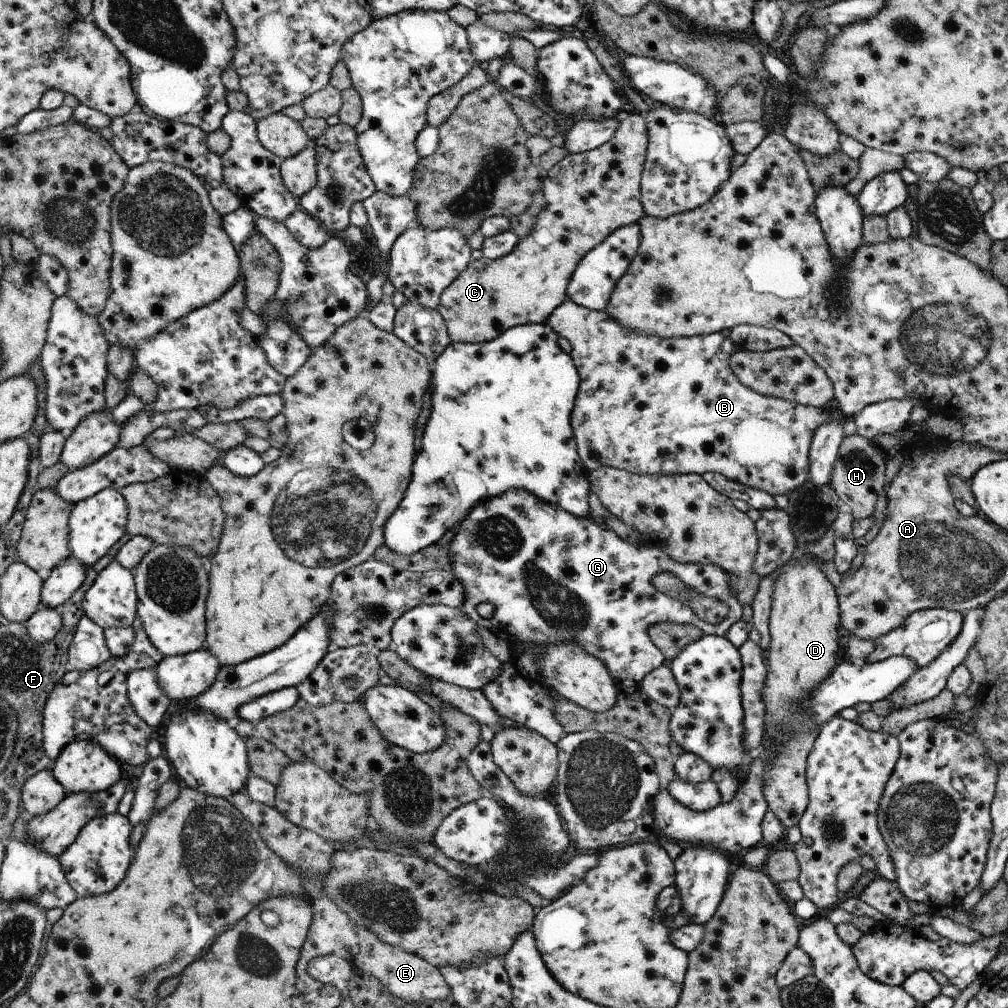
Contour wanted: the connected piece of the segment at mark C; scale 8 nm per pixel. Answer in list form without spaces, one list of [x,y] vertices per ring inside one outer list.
[[[629,111],[626,115],[622,116],[619,127],[608,142],[602,144],[601,147],[586,151],[585,153],[569,154],[547,171],[545,188],[542,192],[543,198],[546,199],[547,203],[544,210],[540,212],[538,216],[533,232],[526,238],[520,239],[515,250],[502,259],[489,259],[484,256],[480,259],[472,259],[468,268],[464,272],[461,272],[460,276],[448,288],[445,288],[444,292],[441,294],[441,301],[437,306],[437,311],[441,312],[441,315],[446,320],[446,324],[448,324],[448,333],[452,338],[452,342],[481,343],[495,339],[504,331],[508,331],[509,328],[518,325],[525,325],[528,323],[546,324],[549,316],[553,314],[554,310],[568,300],[569,282],[573,276],[574,269],[578,266],[579,260],[582,260],[582,257],[587,252],[590,252],[595,246],[598,246],[617,228],[639,222],[639,220],[645,216],[643,204],[641,203],[641,178],[644,163],[646,162],[647,146],[649,143],[648,137],[648,127],[646,126],[644,115]]]

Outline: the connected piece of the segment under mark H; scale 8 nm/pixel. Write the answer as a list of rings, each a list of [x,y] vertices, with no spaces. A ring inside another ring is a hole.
[[[858,434],[844,437],[840,443],[831,483],[839,498],[850,506],[854,520],[872,517],[880,492],[886,484],[886,459],[887,456],[873,446],[869,439]]]

